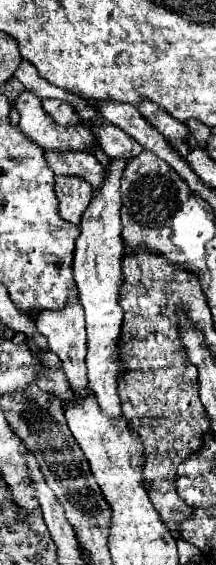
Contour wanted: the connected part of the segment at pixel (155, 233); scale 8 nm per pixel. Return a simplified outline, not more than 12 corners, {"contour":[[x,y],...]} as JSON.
{"contour":[[144,150],[122,176],[122,238],[180,264],[168,222],[192,190]]}

